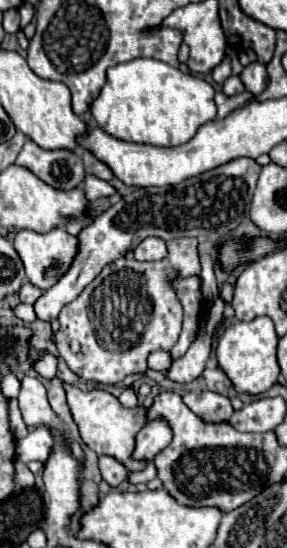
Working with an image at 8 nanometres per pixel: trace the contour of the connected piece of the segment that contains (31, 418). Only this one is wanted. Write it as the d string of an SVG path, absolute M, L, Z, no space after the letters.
M32 376L22 378L18 406L20 406L22 418L28 426L44 424L44 426L52 428L54 432L66 436L66 426L62 424L62 420L50 408L48 398L46 398L46 390L44 390L44 386L38 378L32 378Z

